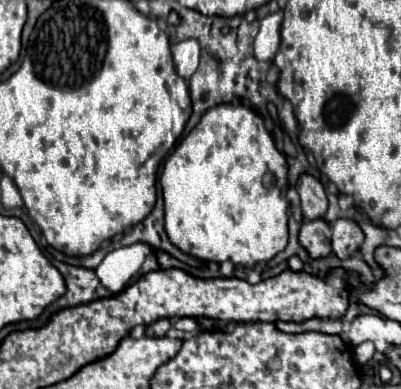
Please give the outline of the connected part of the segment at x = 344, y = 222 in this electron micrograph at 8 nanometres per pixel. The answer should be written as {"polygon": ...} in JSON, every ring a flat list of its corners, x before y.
{"polygon":[[338,218,332,222,332,250,340,260,352,256,364,240,364,232,350,218]]}

